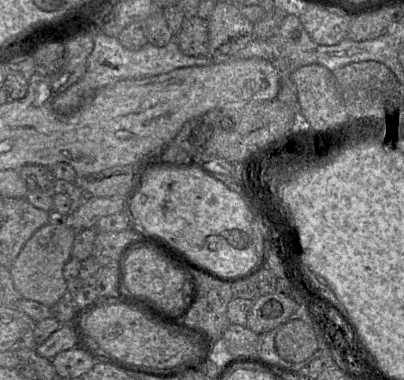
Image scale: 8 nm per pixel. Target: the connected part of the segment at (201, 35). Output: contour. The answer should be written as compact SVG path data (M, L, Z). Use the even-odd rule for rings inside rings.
M193 16L185 18L174 38L180 50L188 56L208 56L208 22Z

